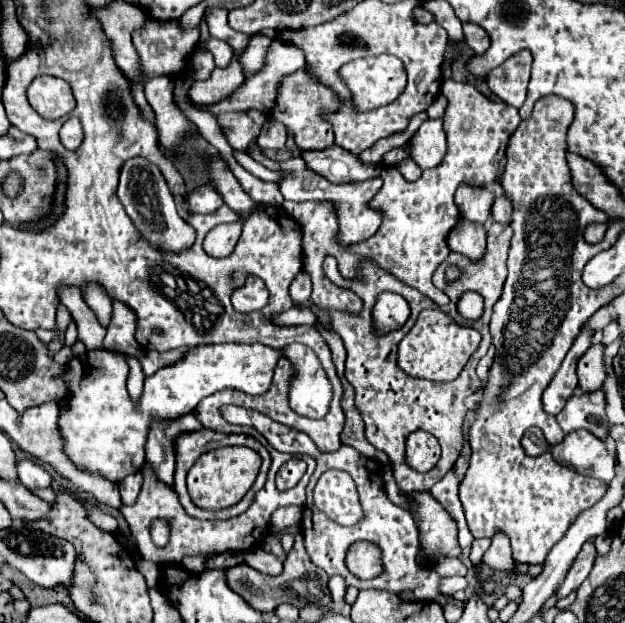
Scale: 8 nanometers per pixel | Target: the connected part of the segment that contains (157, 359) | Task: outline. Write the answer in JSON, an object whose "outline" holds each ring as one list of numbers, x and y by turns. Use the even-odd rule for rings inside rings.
{"outline":[[179,347,179,349,171,349,171,351,165,351,165,353,159,353,159,351,151,351,151,357,145,357,145,359,139,359,143,363,143,371,145,375,153,375,155,371,167,367,167,365,173,365,177,363,185,351,189,351,189,347]]}

